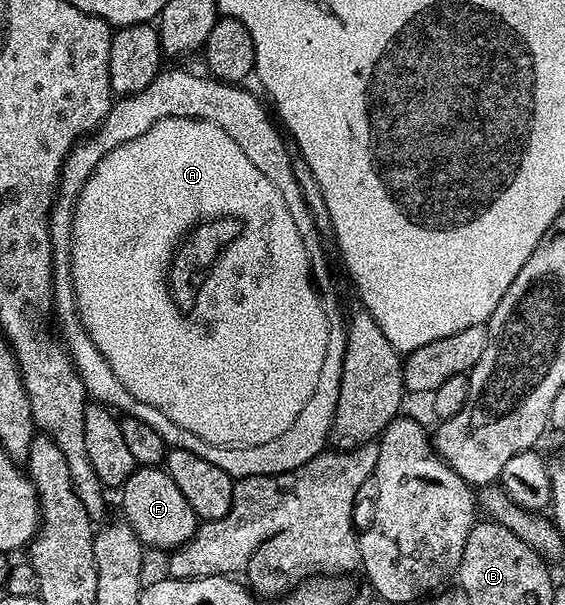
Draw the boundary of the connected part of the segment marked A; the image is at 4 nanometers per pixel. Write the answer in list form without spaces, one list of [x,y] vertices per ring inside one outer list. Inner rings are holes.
[[[171,69],[168,73],[160,71],[140,93],[116,100],[111,106],[109,115],[99,124],[98,129],[82,138],[71,150],[67,162],[63,164],[61,178],[63,191],[79,194],[79,198],[75,201],[75,214],[71,217],[71,241],[59,235],[51,238],[51,246],[55,252],[56,274],[62,275],[70,269],[71,273],[65,274],[63,281],[54,282],[53,313],[54,316],[59,316],[58,332],[66,344],[71,360],[75,363],[75,370],[83,380],[83,386],[87,388],[88,394],[96,402],[120,414],[141,419],[141,423],[149,423],[149,427],[153,427],[153,431],[157,431],[157,435],[161,435],[168,446],[184,449],[193,455],[201,455],[201,459],[209,459],[209,463],[217,463],[217,467],[221,467],[221,471],[225,471],[230,477],[236,479],[253,475],[272,477],[274,473],[293,471],[302,466],[299,461],[275,461],[275,445],[270,444],[279,440],[282,434],[299,420],[300,414],[314,398],[320,377],[323,376],[326,367],[336,360],[337,341],[335,345],[335,337],[331,334],[331,329],[339,332],[344,330],[345,313],[344,310],[339,310],[340,298],[336,294],[335,282],[331,279],[331,269],[327,265],[328,250],[323,249],[323,241],[319,238],[319,225],[315,222],[306,199],[303,198],[303,189],[299,186],[298,179],[295,178],[295,169],[291,166],[291,153],[287,150],[282,135],[275,130],[266,107],[249,90],[243,89],[247,87],[216,81],[214,77],[200,73],[190,73],[187,69]],[[172,100],[181,103],[181,117],[161,118],[143,135],[131,141],[131,133],[135,133],[135,125],[139,125],[139,121],[135,121],[135,109],[151,109],[151,101]],[[257,171],[261,171],[261,175],[265,175],[265,179],[269,179],[269,183],[273,183],[273,187],[281,191],[281,197],[273,197],[273,188],[267,189],[268,183],[257,183]],[[228,213],[233,214],[235,221],[243,224],[243,234],[235,240],[235,245],[231,245],[231,249],[227,249],[227,253],[223,253],[223,261],[215,265],[215,277],[211,277],[211,281],[203,281],[203,289],[199,289],[199,277],[191,277],[191,301],[195,301],[199,309],[191,305],[191,313],[179,313],[179,309],[175,309],[175,301],[171,301],[165,283],[171,261],[171,245],[175,245],[179,234],[183,233],[193,221],[198,221],[199,217],[207,217],[207,214],[222,214],[226,217]]]

